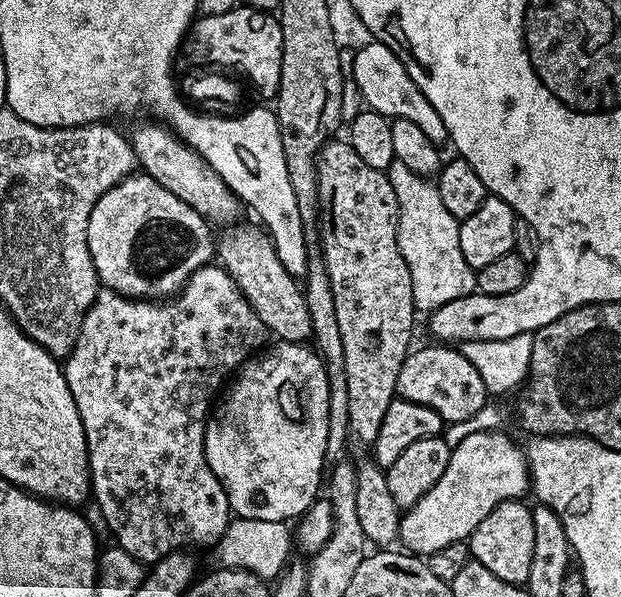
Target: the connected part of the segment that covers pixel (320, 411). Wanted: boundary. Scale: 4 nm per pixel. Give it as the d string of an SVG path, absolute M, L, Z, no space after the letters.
M279 341L272 349L266 349L256 352L239 366L233 377L235 385L228 384L218 398L207 419L203 450L236 518L287 523L302 517L321 493L321 478L327 461L331 388L327 382L324 360L310 344Z

